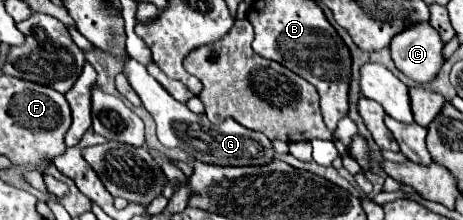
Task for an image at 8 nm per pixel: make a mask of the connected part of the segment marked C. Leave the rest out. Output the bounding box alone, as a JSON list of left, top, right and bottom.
[390,24,444,84]

